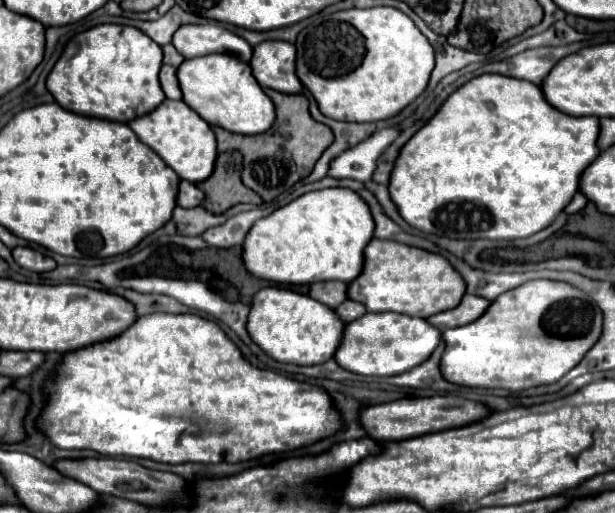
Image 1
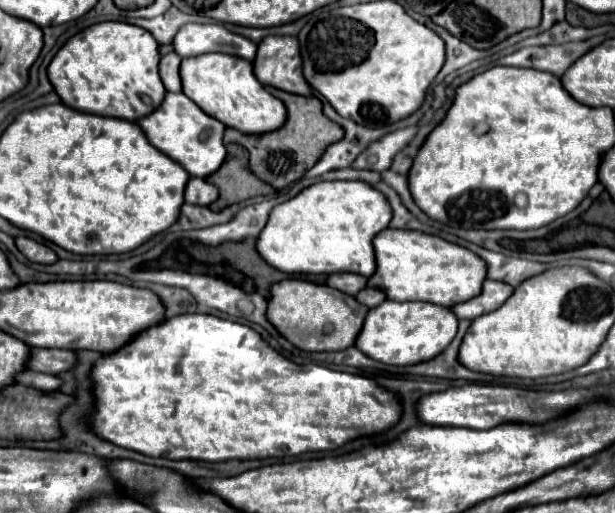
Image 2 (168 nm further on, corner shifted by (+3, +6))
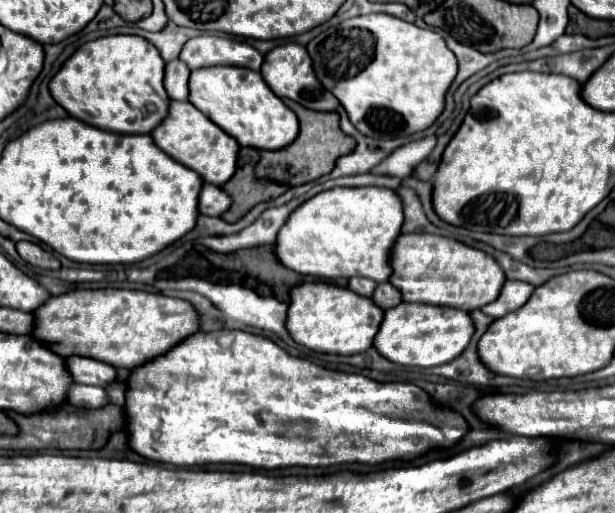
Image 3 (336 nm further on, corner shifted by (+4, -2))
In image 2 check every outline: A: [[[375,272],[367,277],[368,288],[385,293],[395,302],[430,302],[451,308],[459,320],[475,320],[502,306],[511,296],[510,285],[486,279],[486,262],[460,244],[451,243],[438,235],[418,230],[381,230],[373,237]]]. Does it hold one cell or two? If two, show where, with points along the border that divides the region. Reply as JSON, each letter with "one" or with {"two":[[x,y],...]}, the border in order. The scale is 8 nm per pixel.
{"A":{"two":[[485,278],[479,293],[465,301],[455,303],[451,308]]}}

